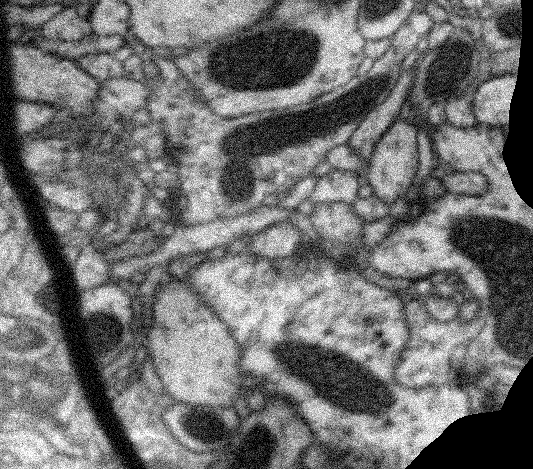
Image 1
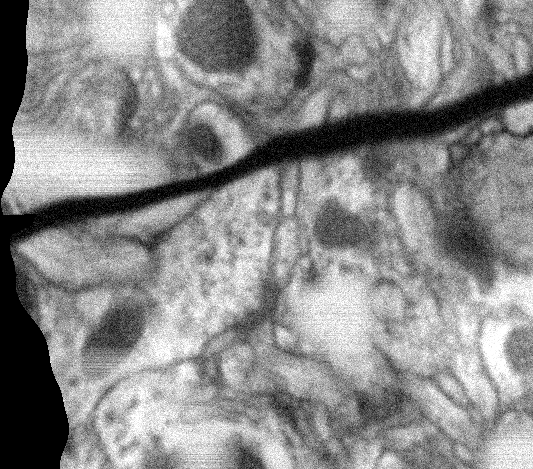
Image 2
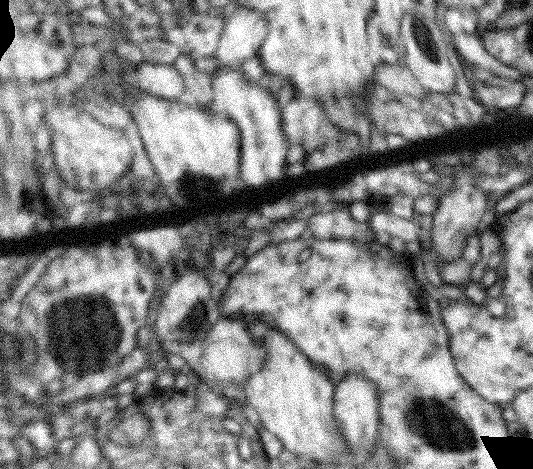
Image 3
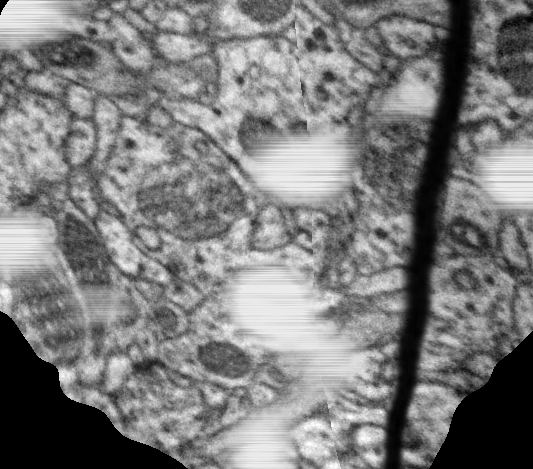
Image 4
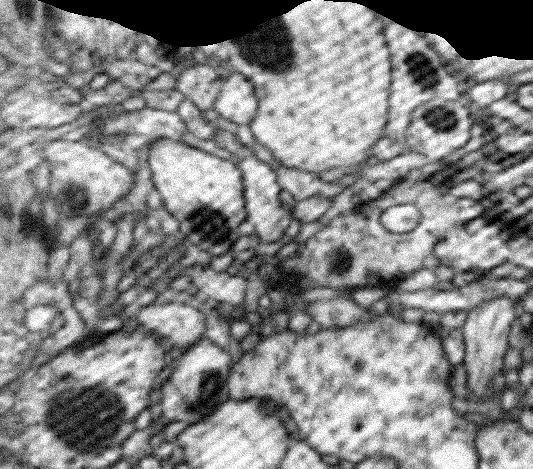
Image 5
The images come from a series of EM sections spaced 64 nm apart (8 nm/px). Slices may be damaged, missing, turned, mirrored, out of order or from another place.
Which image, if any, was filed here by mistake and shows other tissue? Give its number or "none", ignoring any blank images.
4

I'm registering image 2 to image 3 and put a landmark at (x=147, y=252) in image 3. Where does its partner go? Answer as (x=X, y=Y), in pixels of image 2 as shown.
(x=290, y=117)

